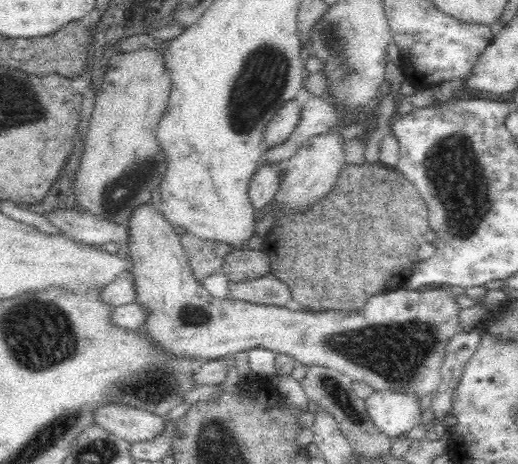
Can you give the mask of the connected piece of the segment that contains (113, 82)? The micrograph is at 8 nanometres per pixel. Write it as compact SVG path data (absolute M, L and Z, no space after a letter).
M157 48L119 52L107 61L100 86L96 91L94 108L88 125L87 147L81 159L81 167L75 173L77 177L75 197L79 203L77 206L101 218L125 224L128 223L135 208L151 202L151 191L158 189L159 181L165 177L165 169L167 169L167 155L163 155L157 143L155 129L161 121L161 115L167 109L169 93L171 93L171 78L165 67L163 54Z

